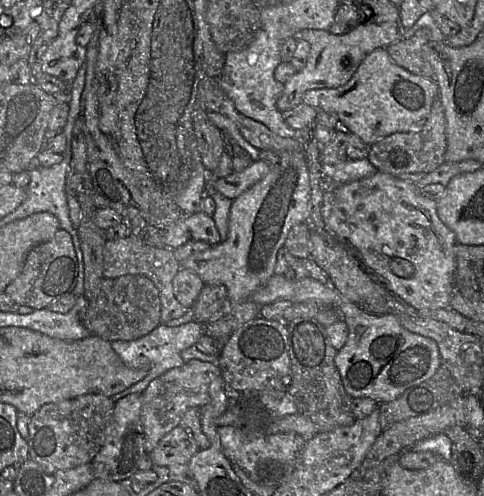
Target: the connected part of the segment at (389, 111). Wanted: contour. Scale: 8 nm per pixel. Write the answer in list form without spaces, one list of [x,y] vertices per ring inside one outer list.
[[[377,48],[365,56],[346,84],[309,90],[302,101],[317,111],[335,115],[343,128],[372,145],[390,134],[420,126],[427,119],[438,94],[439,87],[434,79],[409,72],[392,60],[386,48]]]

